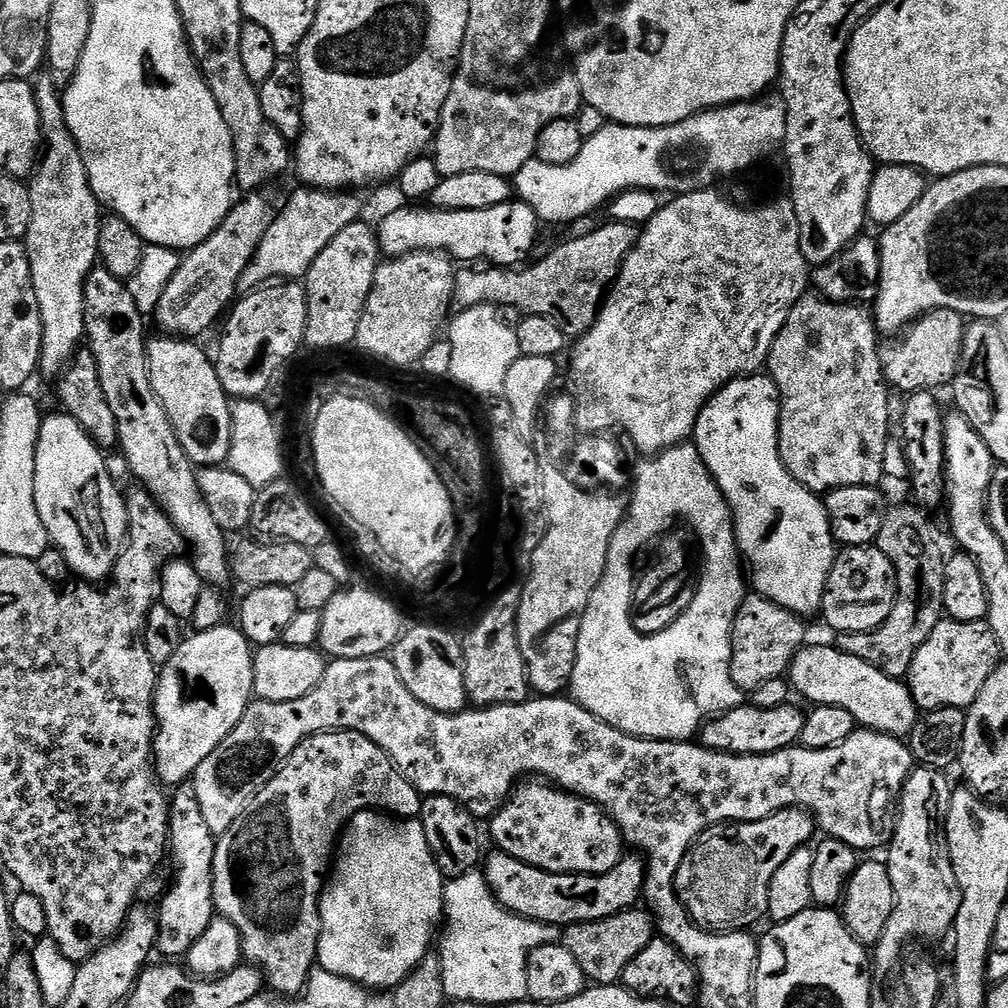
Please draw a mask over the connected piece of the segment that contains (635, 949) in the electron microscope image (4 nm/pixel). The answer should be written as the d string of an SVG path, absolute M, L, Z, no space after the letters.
M643 907L628 908L625 912L615 912L610 918L602 918L594 922L582 922L581 924L569 924L563 929L562 943L564 947L574 954L578 966L582 966L585 977L596 986L612 986L623 977L626 966L638 955L654 938L654 917L651 912Z

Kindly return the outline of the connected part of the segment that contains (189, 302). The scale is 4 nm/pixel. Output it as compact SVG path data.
M248 194L243 199L241 204L240 201L233 203L218 230L210 234L206 242L191 249L181 259L154 313L156 324L160 327L157 329L161 333L200 338L196 336L202 335L216 319L219 321L231 309L240 292L242 270L250 266L250 258L254 258L262 238L266 238L266 230L270 230L270 222L277 214L277 209L272 208L264 194Z

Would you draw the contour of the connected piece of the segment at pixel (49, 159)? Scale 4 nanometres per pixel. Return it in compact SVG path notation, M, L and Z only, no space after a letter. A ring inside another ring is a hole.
M47 74L41 75L34 87L44 142L36 171L28 184L32 213L26 247L32 267L34 298L38 298L44 331L39 371L56 378L71 364L72 357L86 340L84 291L86 278L97 267L100 255L98 230L102 205L90 186L86 162L82 162L78 142L74 142L70 126L66 126L61 89L54 86Z

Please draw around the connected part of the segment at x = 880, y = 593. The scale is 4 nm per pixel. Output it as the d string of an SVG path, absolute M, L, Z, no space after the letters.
M879 546L867 548L841 547L826 582L822 617L833 628L833 633L872 632L894 610L898 591L898 573L893 557Z

